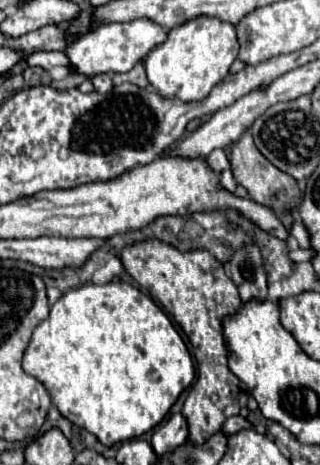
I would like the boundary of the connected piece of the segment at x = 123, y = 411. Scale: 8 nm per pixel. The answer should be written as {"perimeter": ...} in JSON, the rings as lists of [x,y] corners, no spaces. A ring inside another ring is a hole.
{"perimeter":[[[109,282],[109,284],[85,284],[81,288],[75,288],[75,290],[69,290],[65,292],[53,306],[51,306],[51,312],[49,312],[49,318],[45,318],[33,332],[33,338],[25,350],[25,356],[23,356],[23,370],[37,378],[45,388],[47,392],[51,394],[51,402],[57,406],[57,410],[69,420],[73,422],[75,426],[79,428],[85,428],[87,432],[95,434],[97,440],[105,446],[113,446],[117,442],[123,442],[123,440],[131,440],[131,438],[139,438],[143,436],[145,432],[153,430],[163,418],[165,414],[169,412],[169,408],[175,404],[175,400],[179,398],[179,394],[191,386],[193,378],[195,378],[195,366],[193,366],[193,358],[183,342],[183,338],[177,334],[177,330],[173,328],[171,320],[167,318],[167,314],[151,300],[151,296],[143,294],[141,290],[137,290],[135,286],[127,284],[127,282]]]}

